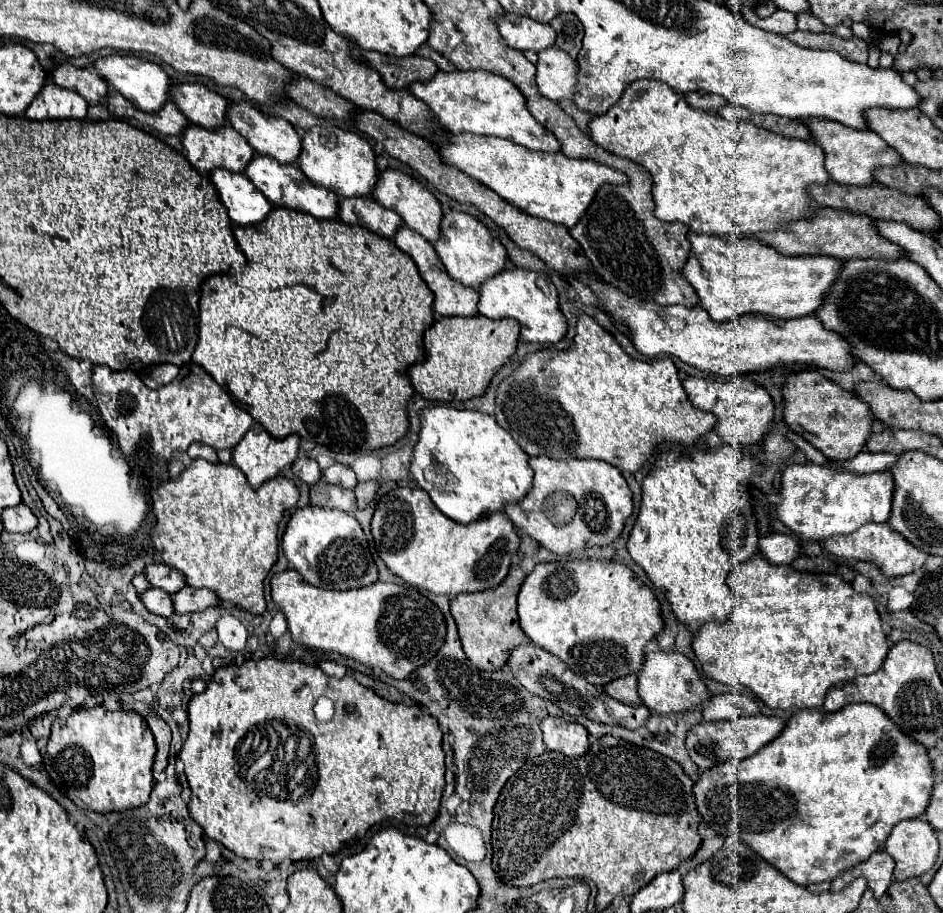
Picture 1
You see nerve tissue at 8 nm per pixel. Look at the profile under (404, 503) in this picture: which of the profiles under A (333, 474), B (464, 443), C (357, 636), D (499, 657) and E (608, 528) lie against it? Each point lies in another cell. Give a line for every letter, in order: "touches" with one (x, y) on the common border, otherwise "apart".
A: apart
B: touches (448, 516)
C: touches (418, 587)
D: touches (486, 589)
E: touches (512, 521)

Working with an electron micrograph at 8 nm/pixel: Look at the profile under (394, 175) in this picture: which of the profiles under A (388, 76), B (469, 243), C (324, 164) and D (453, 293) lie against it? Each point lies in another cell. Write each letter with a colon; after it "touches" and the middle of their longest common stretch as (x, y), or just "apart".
A: apart
B: touches (439, 228)
C: touches (374, 184)
D: touches (417, 232)

